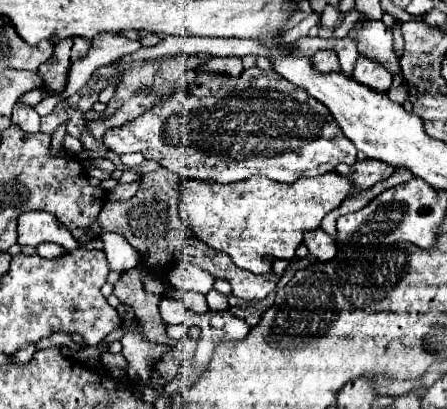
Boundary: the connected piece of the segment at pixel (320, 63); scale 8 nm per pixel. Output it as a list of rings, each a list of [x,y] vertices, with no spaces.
[[[331,49],[317,51],[317,53],[313,55],[313,67],[317,67],[317,71],[321,71],[321,73],[339,71],[339,59],[337,59],[337,53],[331,51]]]

